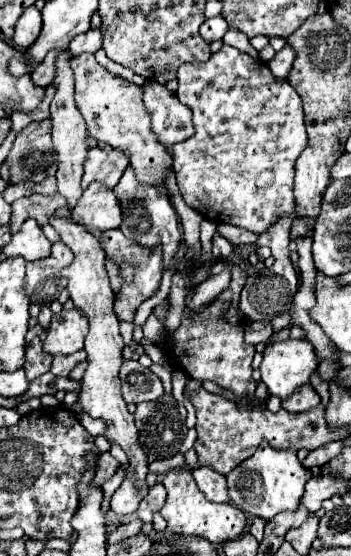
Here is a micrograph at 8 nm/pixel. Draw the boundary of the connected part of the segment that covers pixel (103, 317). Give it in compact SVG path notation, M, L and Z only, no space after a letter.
M56 214L50 216L50 224L56 228L56 232L60 234L62 242L72 250L74 254L74 262L64 268L64 276L68 278L68 294L74 302L76 308L80 308L84 312L84 316L90 322L88 334L86 334L86 344L84 350L88 352L88 368L82 376L82 392L78 396L78 402L72 406L74 412L86 412L92 418L102 418L108 424L108 432L106 438L108 442L114 442L118 446L122 446L122 450L128 454L130 458L130 468L126 472L124 482L120 484L120 488L114 492L110 508L112 512L124 516L124 514L134 514L138 510L140 500L148 494L148 486L146 486L146 474L148 474L148 462L146 456L138 444L138 430L134 426L134 418L132 414L126 410L126 402L122 398L120 392L120 380L118 380L118 370L122 364L122 336L118 332L118 318L112 310L114 304L114 292L110 288L108 282L108 274L104 268L104 250L100 248L100 242L94 234L90 234L84 226L72 222L70 218L60 218Z

